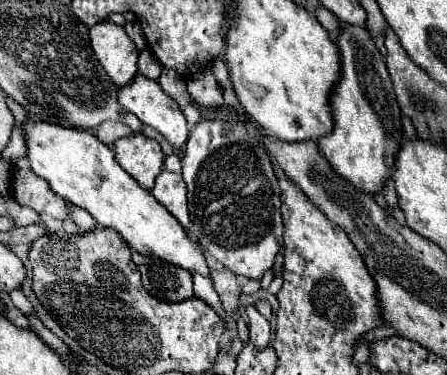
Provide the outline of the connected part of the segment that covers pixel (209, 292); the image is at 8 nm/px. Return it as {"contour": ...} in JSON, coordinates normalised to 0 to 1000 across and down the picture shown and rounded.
{"contour":[[[430,725],[430,736],[434,736],[434,784],[438,784],[443,795],[456,795],[461,811],[470,811],[497,848],[506,848],[506,832],[501,832],[501,821],[492,816],[492,795],[488,795],[479,763],[474,763],[474,747],[470,747],[470,741],[456,741],[456,736],[438,731],[438,725]]]}

